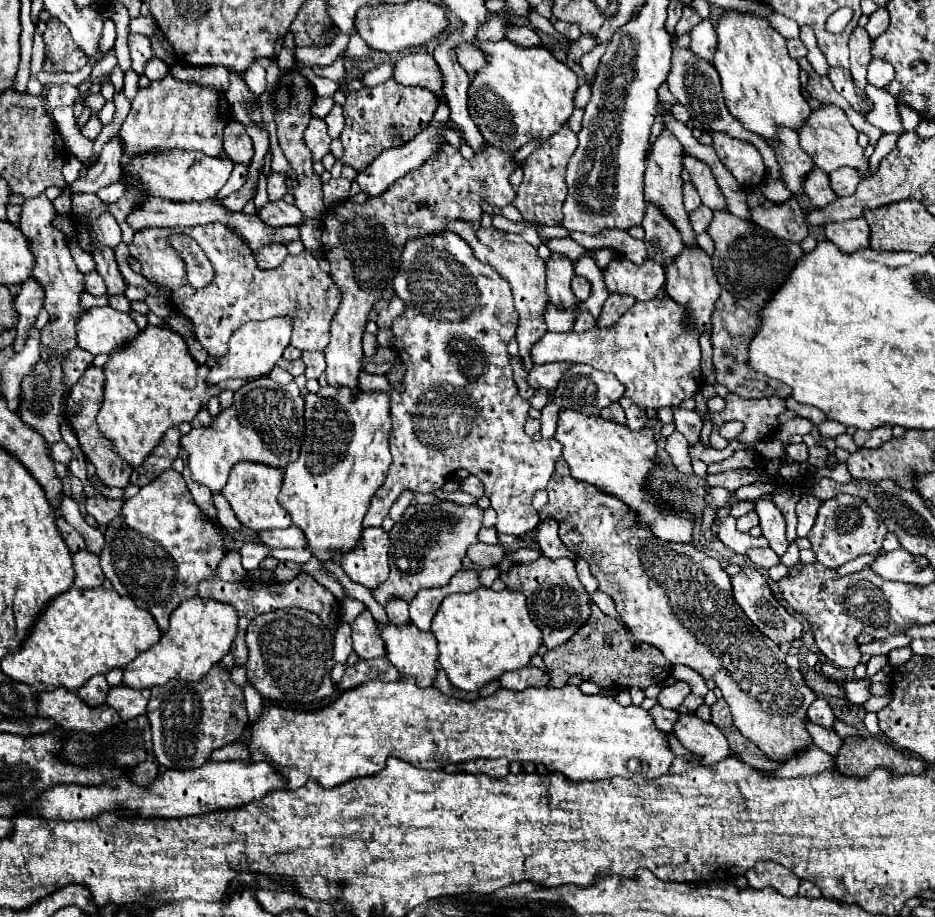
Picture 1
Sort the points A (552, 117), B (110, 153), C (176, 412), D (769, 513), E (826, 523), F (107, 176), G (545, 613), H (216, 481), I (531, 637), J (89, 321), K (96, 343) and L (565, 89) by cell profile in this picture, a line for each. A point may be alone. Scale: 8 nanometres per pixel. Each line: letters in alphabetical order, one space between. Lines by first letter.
A L
B F
C
D
E
G
H
I
J K

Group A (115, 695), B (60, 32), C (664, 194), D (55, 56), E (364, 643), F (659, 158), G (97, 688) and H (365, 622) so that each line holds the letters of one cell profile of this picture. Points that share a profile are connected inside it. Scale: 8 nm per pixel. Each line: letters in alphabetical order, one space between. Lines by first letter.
A
B D
C F
E H
G

